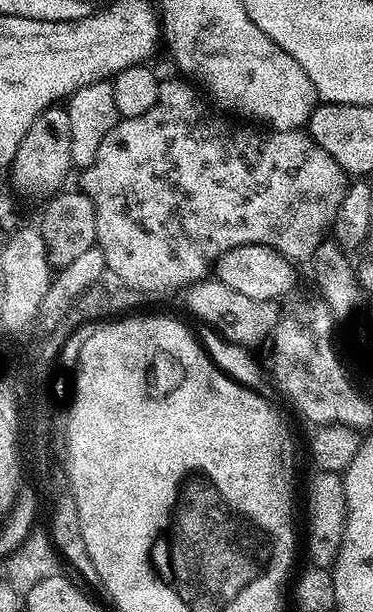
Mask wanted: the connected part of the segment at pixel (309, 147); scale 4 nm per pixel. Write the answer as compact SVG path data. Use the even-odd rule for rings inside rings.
M181 77L161 81L159 97L155 105L151 105L151 109L147 109L143 117L121 119L115 125L115 129L111 129L111 133L107 133L107 137L99 141L99 153L95 153L95 161L92 165L80 172L82 183L80 186L95 205L95 233L97 234L95 246L103 253L108 274L110 276L113 274L117 278L114 280L120 281L124 286L132 287L135 291L144 291L150 296L177 291L180 287L188 288L204 280L208 276L205 274L208 271L210 274L217 261L228 251L243 245L267 245L291 260L296 260L297 255L312 257L330 234L331 225L339 213L339 205L343 205L343 197L349 192L350 176L341 168L339 161L335 161L335 157L331 157L331 153L323 149L323 145L319 145L309 136L308 130L275 131L258 129L253 125L242 125L240 122L228 123L224 119L226 118L224 114L218 113L204 98L201 100L197 96L196 90L198 91L198 88L192 82Z

